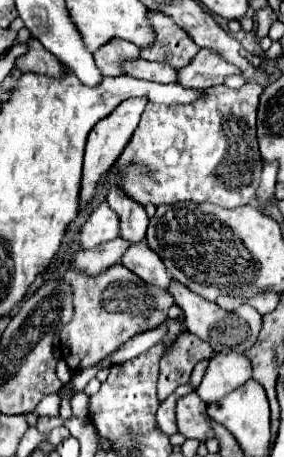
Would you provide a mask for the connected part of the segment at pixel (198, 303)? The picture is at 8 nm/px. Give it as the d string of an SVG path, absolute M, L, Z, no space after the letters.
M175 280L171 282L169 292L175 298L175 304L181 306L185 312L187 330L193 332L195 336L199 336L201 340L209 342L213 346L213 356L223 354L223 352L241 352L243 354L255 344L263 322L261 322L259 312L253 310L249 304L241 304L237 310L227 312L227 310L219 308L215 302L209 302L209 300L201 298L199 294L193 294L191 290L187 290L187 286L181 286Z

